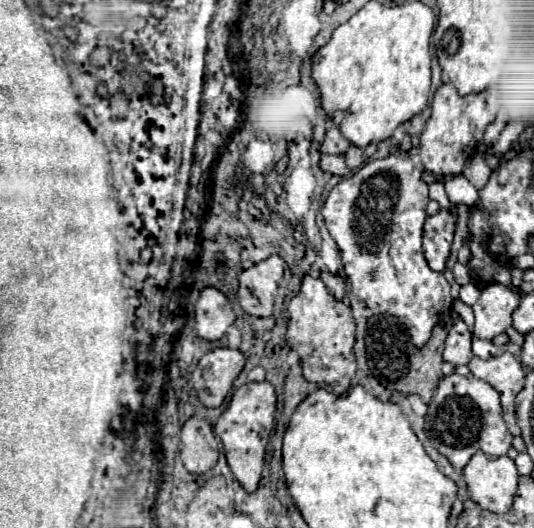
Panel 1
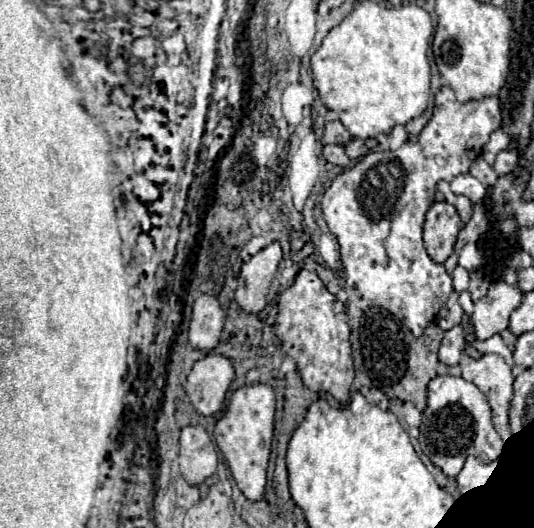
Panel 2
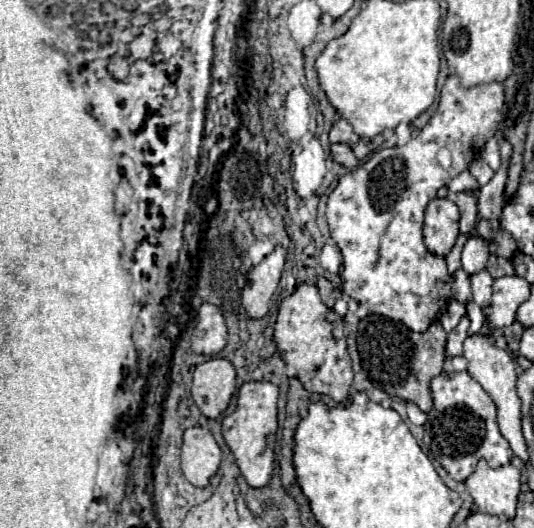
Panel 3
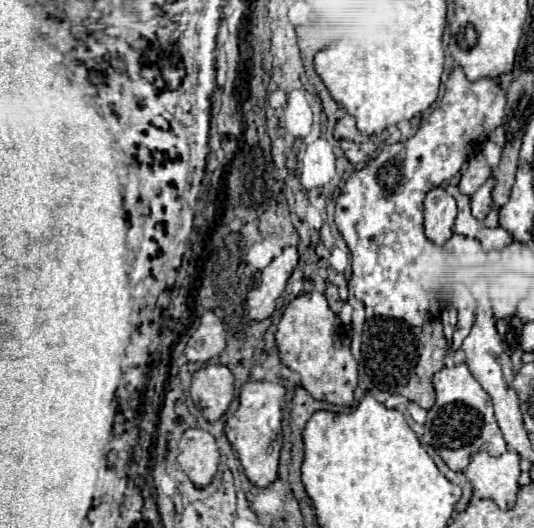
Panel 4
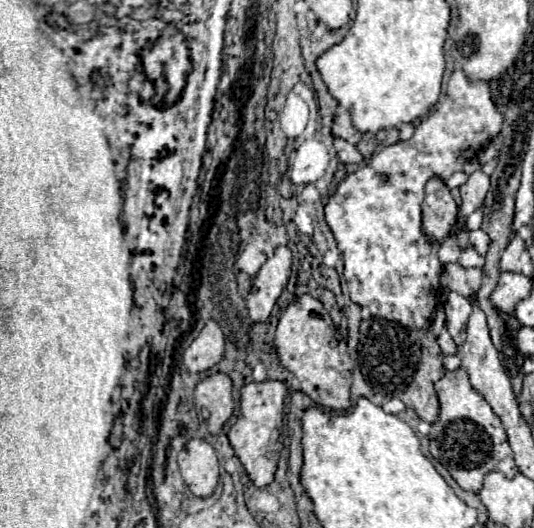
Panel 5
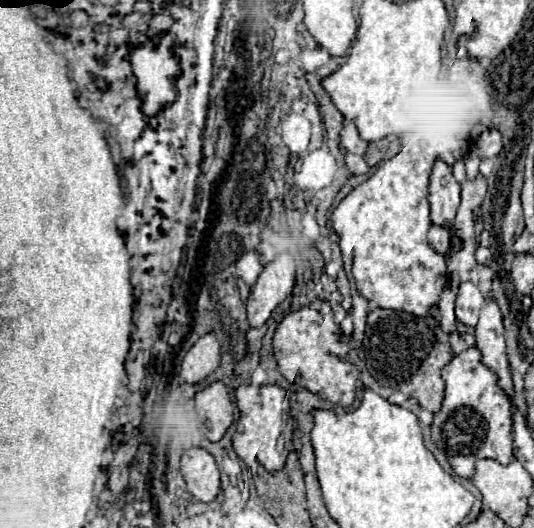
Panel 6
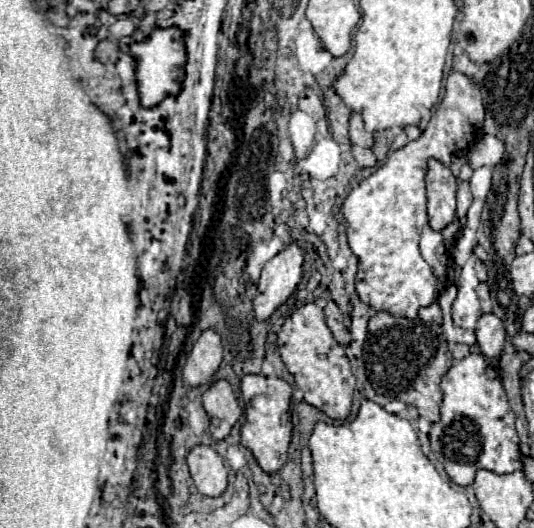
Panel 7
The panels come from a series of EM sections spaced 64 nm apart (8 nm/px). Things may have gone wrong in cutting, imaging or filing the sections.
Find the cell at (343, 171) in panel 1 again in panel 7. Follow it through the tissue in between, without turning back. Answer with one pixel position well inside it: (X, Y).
(365, 158)

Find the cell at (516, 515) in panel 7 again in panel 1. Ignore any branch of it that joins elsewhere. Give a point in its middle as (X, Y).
(494, 482)

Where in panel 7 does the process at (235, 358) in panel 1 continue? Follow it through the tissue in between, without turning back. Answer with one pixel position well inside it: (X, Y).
(220, 403)

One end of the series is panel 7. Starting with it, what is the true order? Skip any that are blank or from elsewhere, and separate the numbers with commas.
7, 6, 5, 4, 3, 2, 1

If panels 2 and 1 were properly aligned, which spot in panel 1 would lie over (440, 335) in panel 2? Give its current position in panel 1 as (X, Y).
(447, 333)

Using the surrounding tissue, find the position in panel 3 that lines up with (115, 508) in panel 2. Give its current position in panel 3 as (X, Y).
(114, 504)

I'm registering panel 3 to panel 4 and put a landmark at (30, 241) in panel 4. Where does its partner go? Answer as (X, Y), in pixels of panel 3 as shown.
(27, 242)

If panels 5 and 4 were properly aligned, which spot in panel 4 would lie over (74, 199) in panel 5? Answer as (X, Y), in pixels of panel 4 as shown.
(79, 193)

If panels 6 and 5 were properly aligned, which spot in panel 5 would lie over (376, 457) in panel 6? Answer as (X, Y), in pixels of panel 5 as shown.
(372, 466)

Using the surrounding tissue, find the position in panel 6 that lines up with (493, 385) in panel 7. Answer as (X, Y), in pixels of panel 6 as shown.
(496, 378)

